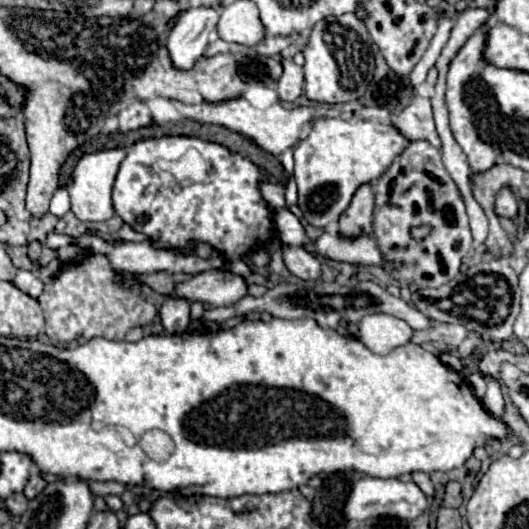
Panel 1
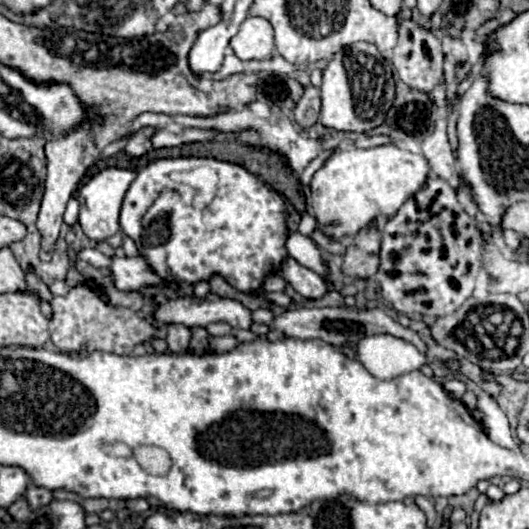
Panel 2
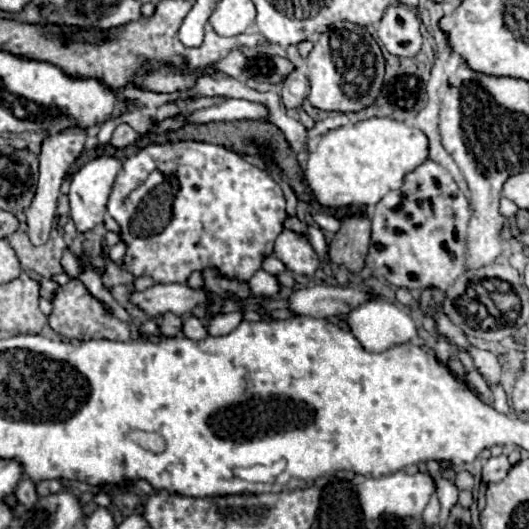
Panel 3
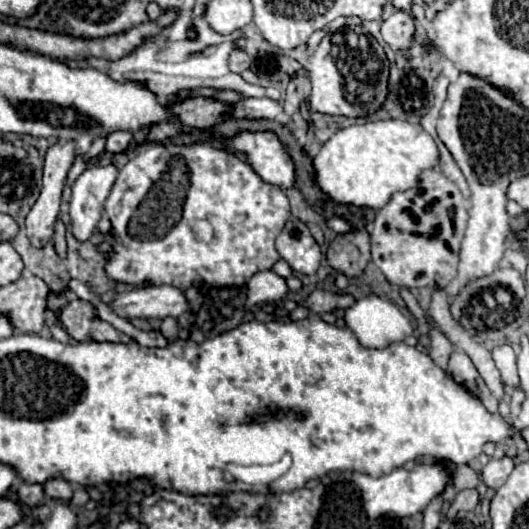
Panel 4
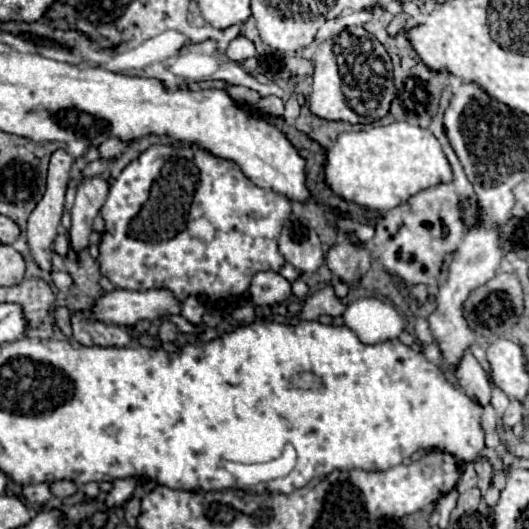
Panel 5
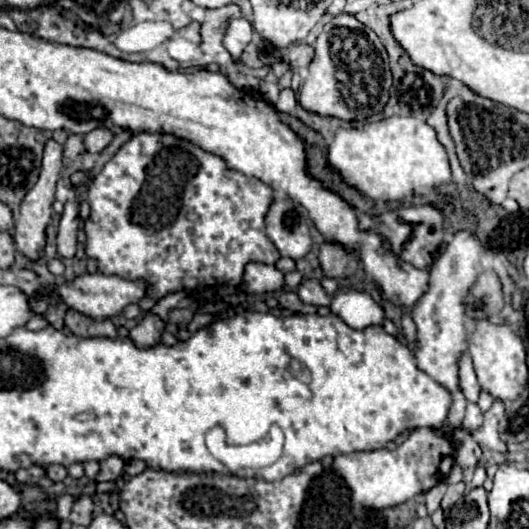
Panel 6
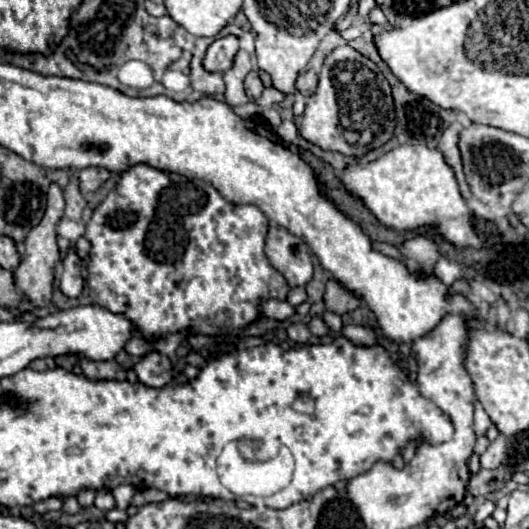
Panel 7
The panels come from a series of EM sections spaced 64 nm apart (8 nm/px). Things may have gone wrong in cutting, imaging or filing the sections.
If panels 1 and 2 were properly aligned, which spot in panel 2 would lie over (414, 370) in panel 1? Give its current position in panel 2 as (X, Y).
(417, 397)

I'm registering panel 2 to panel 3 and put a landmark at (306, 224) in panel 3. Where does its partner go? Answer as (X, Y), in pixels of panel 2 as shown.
(315, 247)

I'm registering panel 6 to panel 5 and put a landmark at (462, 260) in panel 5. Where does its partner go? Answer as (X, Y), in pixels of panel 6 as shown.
(451, 251)

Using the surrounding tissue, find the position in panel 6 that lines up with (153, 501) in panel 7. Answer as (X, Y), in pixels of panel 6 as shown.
(144, 469)

